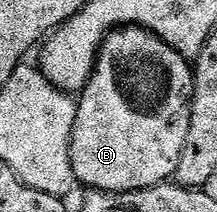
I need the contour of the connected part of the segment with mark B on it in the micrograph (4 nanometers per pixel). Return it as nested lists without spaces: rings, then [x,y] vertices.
[[[122,26],[112,30],[104,37],[104,43],[96,57],[96,66],[88,78],[84,89],[79,91],[76,103],[76,119],[72,133],[72,177],[88,190],[105,190],[125,194],[131,190],[145,190],[156,186],[159,182],[167,182],[175,175],[178,160],[182,156],[182,144],[186,144],[186,132],[190,132],[190,112],[192,111],[192,88],[194,85],[194,70],[189,59],[182,57],[170,44],[166,44],[157,34],[144,30],[141,26]]]

